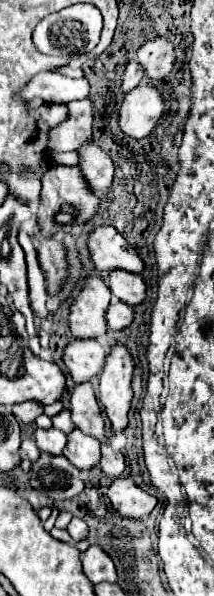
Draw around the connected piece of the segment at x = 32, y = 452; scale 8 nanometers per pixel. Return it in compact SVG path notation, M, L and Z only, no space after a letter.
M25 438L23 440L23 444L21 444L21 452L31 460L31 462L35 462L35 458L39 458L39 448L35 446L35 440L33 438Z

